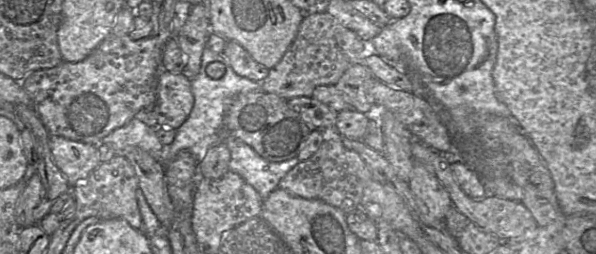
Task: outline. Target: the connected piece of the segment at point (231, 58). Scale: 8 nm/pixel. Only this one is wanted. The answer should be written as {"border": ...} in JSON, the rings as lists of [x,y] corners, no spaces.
{"border":[[[227,41],[222,55],[229,61],[233,71],[254,82],[262,82],[269,69],[255,62],[249,53],[237,42]]]}

